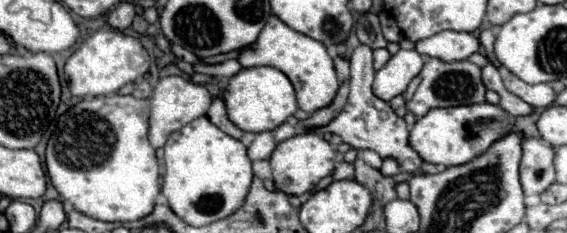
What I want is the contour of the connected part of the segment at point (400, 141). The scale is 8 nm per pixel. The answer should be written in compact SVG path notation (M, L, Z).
M360 44L352 56L350 56L350 94L348 94L348 102L342 108L342 112L330 120L326 126L318 126L312 128L318 134L338 134L346 144L350 144L356 150L374 150L378 152L382 158L396 158L398 162L402 160L412 160L416 164L420 164L420 156L410 148L408 144L408 126L404 122L404 118L396 116L394 110L390 108L388 102L378 100L372 94L372 80L374 80L374 68L372 68L372 48L366 44Z

